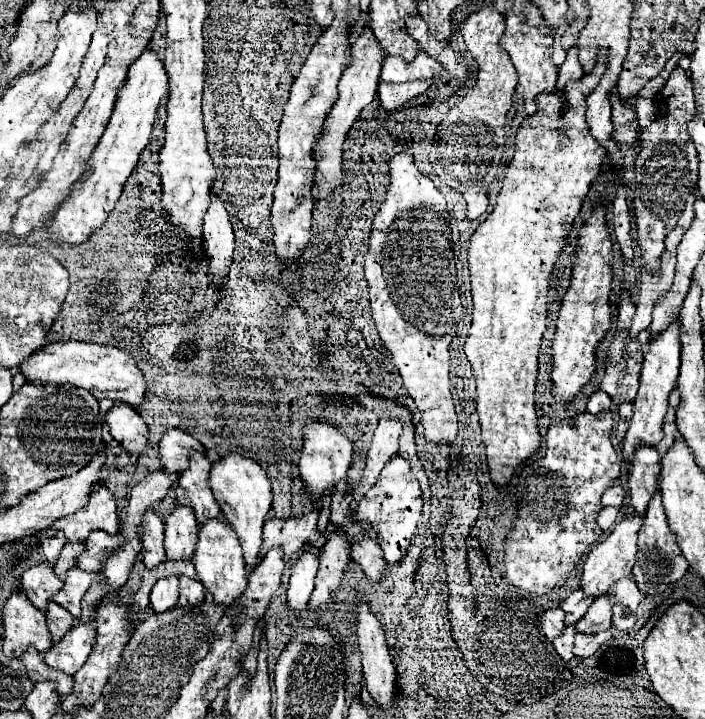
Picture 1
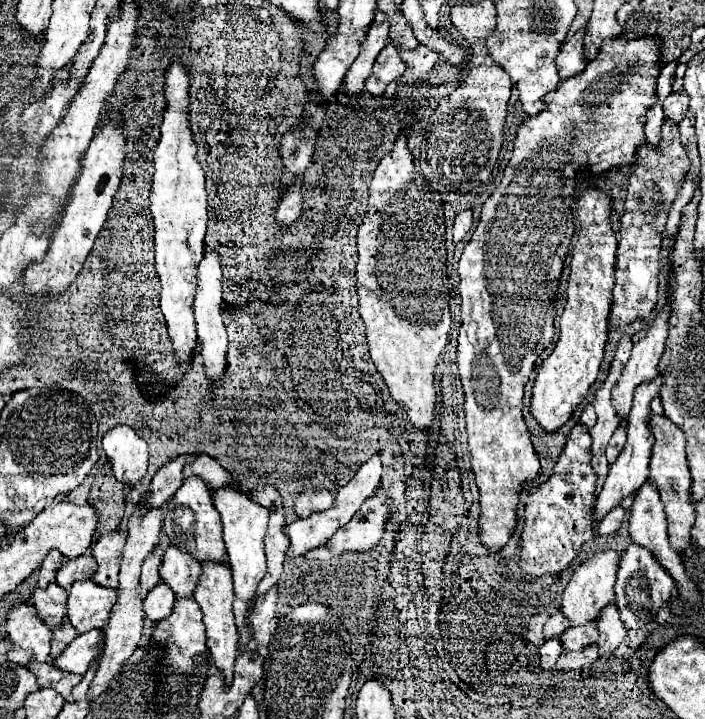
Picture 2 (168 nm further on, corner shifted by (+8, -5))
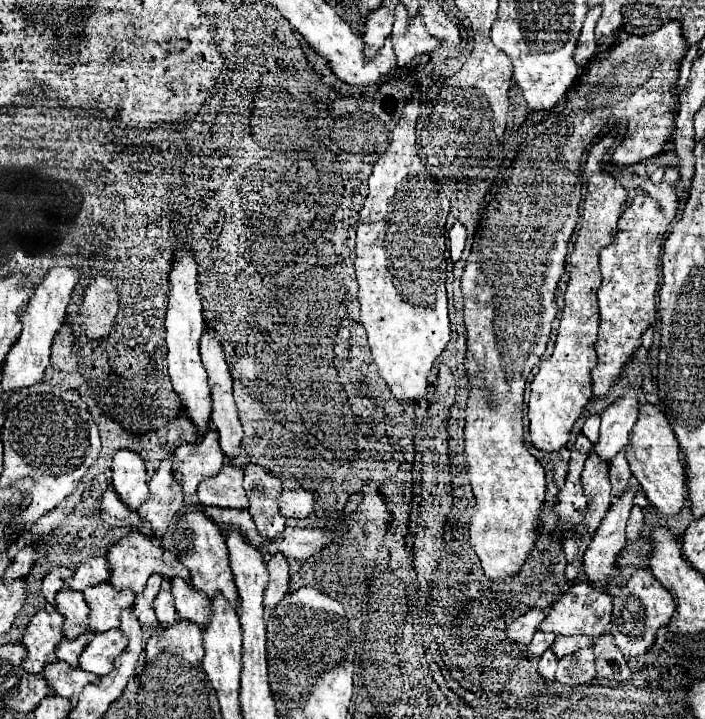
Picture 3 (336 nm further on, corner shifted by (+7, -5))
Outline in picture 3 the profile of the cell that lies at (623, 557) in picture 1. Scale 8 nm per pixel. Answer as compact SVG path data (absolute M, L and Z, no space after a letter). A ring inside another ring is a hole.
M575 584L559 602L555 602L545 620L537 626L537 630L543 632L553 632L553 634L563 634L563 636L575 636L575 634L585 634L585 636L601 636L607 632L607 626L611 622L611 596L603 590L597 590L593 586L585 584Z

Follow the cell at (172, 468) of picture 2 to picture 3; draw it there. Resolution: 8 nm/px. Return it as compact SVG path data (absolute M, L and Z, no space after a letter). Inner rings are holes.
M209 430L201 442L183 444L173 456L173 474L183 486L183 494L191 496L197 492L201 480L219 474L223 466L223 452L219 448L219 434Z

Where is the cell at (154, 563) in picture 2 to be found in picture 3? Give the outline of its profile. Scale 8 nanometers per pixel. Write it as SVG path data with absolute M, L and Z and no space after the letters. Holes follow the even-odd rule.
M151 576L147 580L147 588L143 590L143 594L137 596L137 602L133 606L133 614L137 616L139 624L145 628L153 628L153 630L159 628L159 622L153 612L153 600L159 594L159 590L161 590L161 576Z

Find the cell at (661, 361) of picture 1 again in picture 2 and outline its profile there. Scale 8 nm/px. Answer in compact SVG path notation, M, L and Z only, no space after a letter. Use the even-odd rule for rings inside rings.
M658 372L652 378L652 382L644 382L634 390L634 404L628 414L628 440L626 440L620 456L616 458L616 462L610 464L610 472L606 476L604 488L596 498L596 520L600 520L604 514L608 514L608 510L616 508L622 498L634 494L648 478L648 466L650 466L650 456L652 456L652 446L654 446L654 434L650 430L650 414L652 414L650 402L658 396L662 384L664 384L664 378Z

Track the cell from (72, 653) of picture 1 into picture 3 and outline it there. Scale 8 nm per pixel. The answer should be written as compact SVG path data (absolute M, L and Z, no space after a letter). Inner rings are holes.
M121 630L99 632L89 642L89 648L83 650L79 666L97 676L105 676L113 670L113 662L123 650L127 650L127 636Z

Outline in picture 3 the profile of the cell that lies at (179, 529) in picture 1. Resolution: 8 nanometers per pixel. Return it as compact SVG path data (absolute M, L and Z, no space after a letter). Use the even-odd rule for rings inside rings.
M175 578L171 582L171 592L175 596L175 608L179 614L179 620L197 624L201 630L209 626L211 620L211 602L205 594L199 594L193 590L185 580Z

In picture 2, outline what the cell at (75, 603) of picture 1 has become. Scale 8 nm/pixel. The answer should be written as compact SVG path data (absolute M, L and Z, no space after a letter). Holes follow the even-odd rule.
M76 580L68 590L66 616L78 634L92 628L104 628L116 596L114 588L98 586L92 580Z

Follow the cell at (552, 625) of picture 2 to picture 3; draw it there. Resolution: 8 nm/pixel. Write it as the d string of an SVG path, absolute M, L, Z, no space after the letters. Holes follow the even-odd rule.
M535 632L533 640L531 640L531 644L527 648L529 648L529 652L541 656L547 648L551 648L553 642L555 642L555 634L551 634L551 632Z

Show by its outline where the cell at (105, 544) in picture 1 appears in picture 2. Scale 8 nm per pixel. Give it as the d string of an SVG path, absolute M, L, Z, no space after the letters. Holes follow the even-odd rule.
M110 532L106 536L100 536L92 546L92 556L98 562L98 570L92 576L92 582L108 588L118 586L118 570L120 570L120 558L122 548L126 542L126 532Z

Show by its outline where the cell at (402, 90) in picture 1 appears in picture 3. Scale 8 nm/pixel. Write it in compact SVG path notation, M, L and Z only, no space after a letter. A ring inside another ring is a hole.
M397 4L395 8L395 24L393 24L391 40L393 40L399 66L411 62L419 54L431 52L439 44L439 38L427 36L421 14L411 18L403 4Z

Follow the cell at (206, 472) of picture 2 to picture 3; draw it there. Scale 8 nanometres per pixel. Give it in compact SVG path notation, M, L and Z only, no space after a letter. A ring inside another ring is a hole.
M227 464L213 478L205 478L197 492L201 504L219 508L247 508L249 500L243 490L243 470Z

